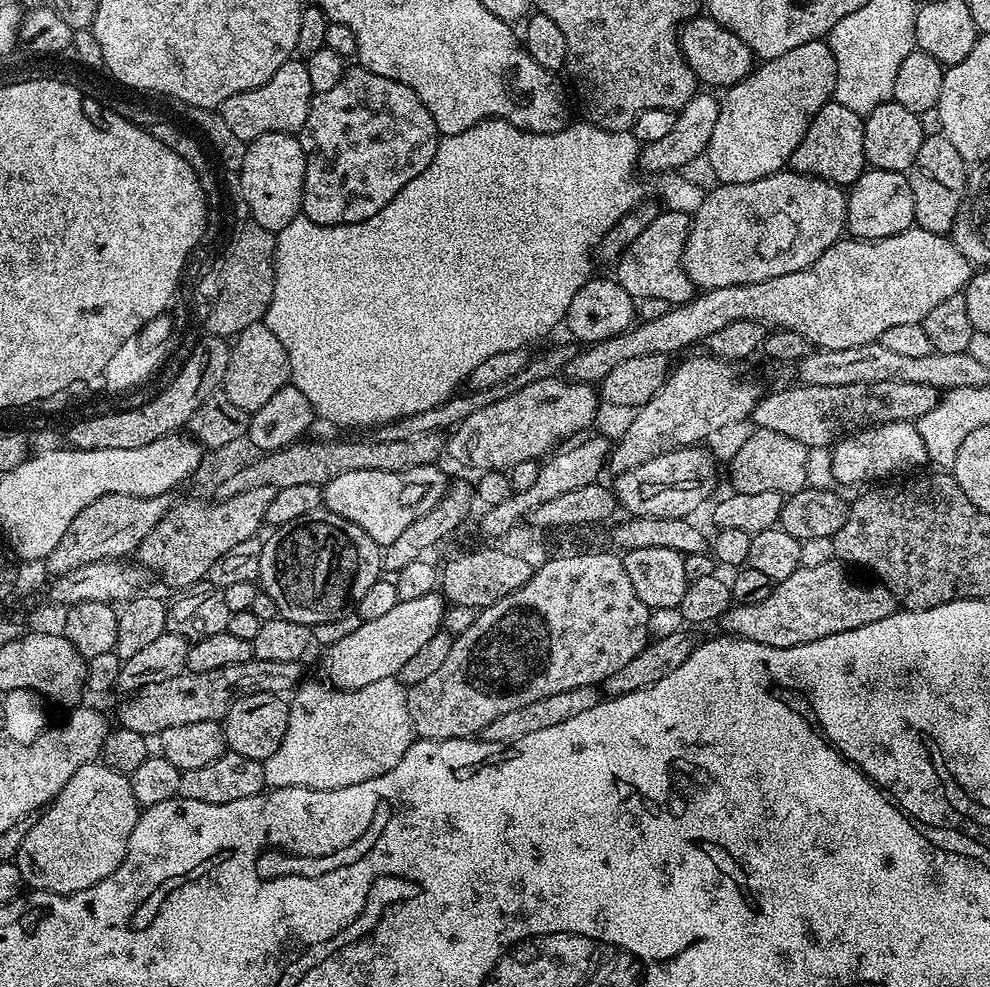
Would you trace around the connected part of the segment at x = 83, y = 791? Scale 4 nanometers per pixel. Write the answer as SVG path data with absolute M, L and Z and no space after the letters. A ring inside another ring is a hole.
M103 762L78 766L56 799L21 835L14 863L25 885L32 890L69 896L102 882L102 878L122 866L141 811L134 798L132 781L125 773L110 770Z

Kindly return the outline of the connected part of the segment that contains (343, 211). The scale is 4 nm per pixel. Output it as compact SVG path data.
M359 66L349 67L338 86L313 95L310 114L298 135L306 158L302 212L319 224L353 224L378 214L406 182L430 166L442 139L430 110L410 86Z

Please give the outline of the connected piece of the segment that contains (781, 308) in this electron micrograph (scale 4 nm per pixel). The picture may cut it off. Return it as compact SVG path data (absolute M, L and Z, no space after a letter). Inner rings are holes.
M913 226L890 238L841 238L831 244L809 268L794 270L794 274L782 274L778 278L753 284L722 286L701 291L693 295L687 304L669 307L662 318L640 320L628 331L614 338L581 347L581 352L573 351L572 357L566 362L563 375L573 384L596 386L606 378L606 374L610 374L610 370L614 370L621 362L626 362L626 358L642 358L659 352L680 352L691 344L699 345L710 334L714 334L714 330L722 330L722 326L730 326L730 322L739 320L754 320L757 324L771 326L773 329L797 331L812 346L826 350L846 350L846 346L874 344L879 341L882 333L890 330L890 326L923 322L926 314L930 314L930 310L934 310L938 302L946 302L946 298L961 295L973 275L974 266L961 254L958 246L947 235L939 236L930 230Z

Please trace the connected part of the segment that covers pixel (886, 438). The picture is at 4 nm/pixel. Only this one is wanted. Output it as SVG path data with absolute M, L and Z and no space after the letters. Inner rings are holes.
M907 420L869 426L854 432L842 440L836 441L831 449L831 466L834 478L839 485L870 484L893 476L896 472L911 471L914 466L928 460L928 451L922 442L922 434L918 434L915 423Z

